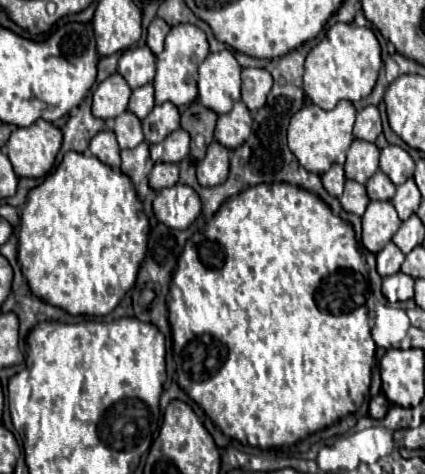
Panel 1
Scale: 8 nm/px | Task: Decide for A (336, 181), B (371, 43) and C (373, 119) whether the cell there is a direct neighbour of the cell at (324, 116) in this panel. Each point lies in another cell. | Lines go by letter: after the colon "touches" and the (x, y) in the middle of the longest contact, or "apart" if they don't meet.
A: touches (331, 166)
B: touches (328, 109)
C: touches (353, 125)

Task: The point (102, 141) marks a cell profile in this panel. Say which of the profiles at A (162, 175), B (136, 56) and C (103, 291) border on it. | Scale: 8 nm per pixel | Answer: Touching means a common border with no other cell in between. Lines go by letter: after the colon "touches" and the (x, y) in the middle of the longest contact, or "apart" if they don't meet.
A: apart
B: apart
C: touches (103, 161)

